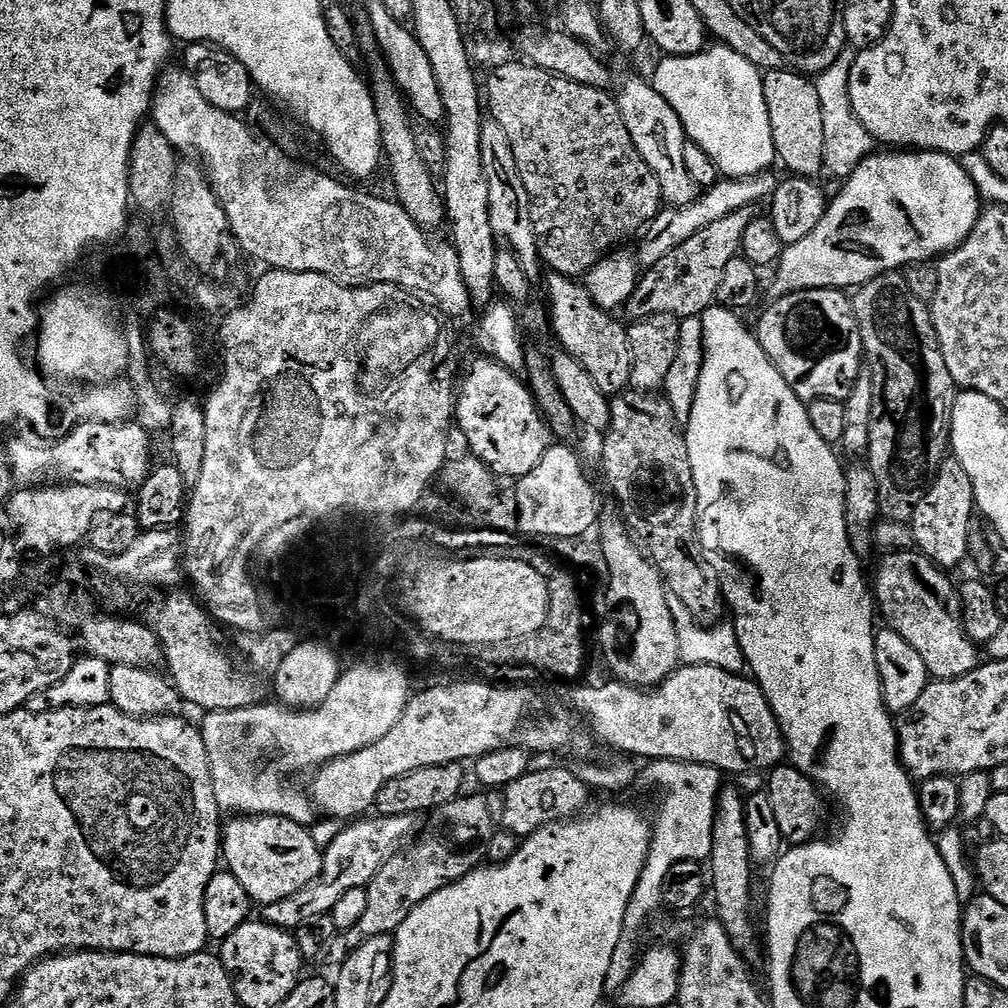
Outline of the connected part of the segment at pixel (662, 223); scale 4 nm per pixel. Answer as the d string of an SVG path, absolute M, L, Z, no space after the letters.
M775 171L760 172L756 176L747 176L741 180L721 179L712 188L701 191L700 197L693 204L681 204L679 206L665 207L652 219L652 223L643 229L644 241L640 244L638 260L645 269L653 268L670 250L682 246L686 238L694 238L698 230L706 230L710 222L718 222L718 218L726 218L743 208L756 206L759 200L767 201L773 194L778 183Z

